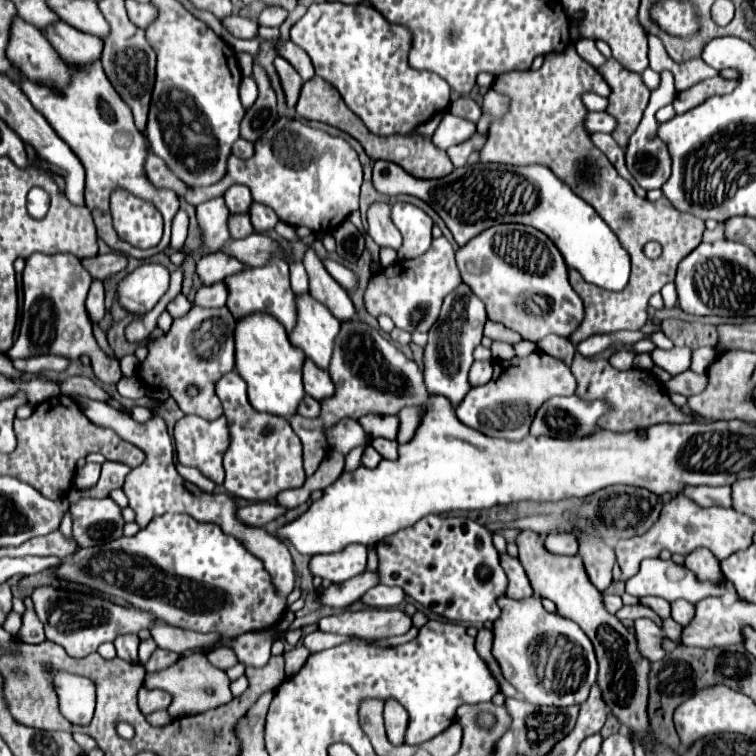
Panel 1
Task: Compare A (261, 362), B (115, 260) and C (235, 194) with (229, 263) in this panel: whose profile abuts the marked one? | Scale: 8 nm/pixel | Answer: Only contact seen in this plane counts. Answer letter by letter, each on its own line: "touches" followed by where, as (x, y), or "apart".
A: apart
B: apart
C: apart

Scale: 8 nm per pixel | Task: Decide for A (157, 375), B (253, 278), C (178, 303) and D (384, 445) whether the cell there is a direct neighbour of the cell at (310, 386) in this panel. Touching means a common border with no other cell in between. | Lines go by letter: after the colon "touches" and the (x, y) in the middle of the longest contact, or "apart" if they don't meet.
A: apart
B: apart
C: apart
D: apart

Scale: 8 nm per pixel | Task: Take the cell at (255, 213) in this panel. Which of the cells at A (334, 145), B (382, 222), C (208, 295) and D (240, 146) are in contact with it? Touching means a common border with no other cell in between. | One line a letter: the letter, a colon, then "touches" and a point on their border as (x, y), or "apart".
A: touches (269, 207)
B: apart
C: apart
D: apart

